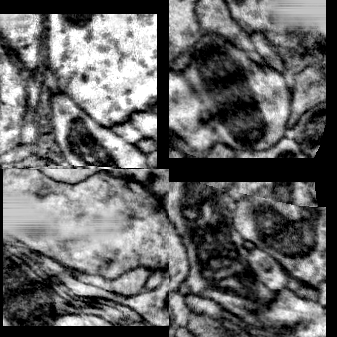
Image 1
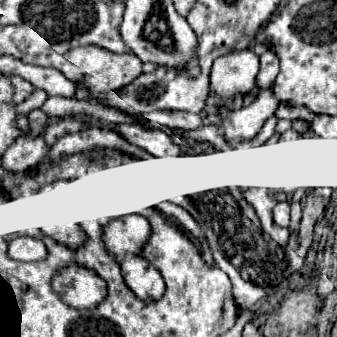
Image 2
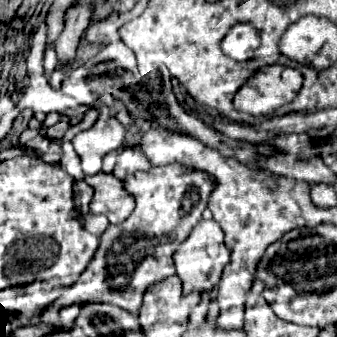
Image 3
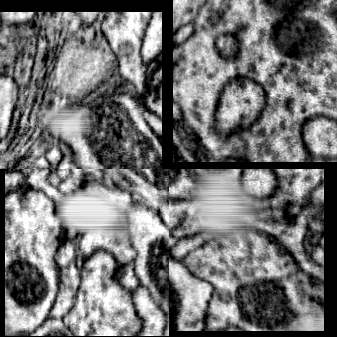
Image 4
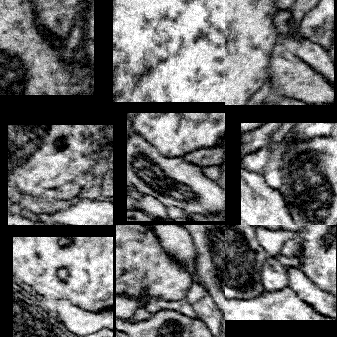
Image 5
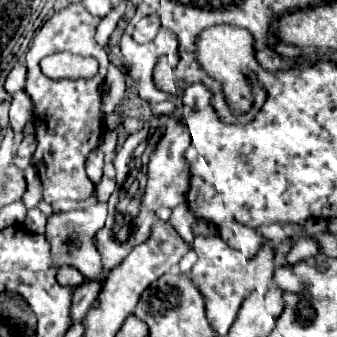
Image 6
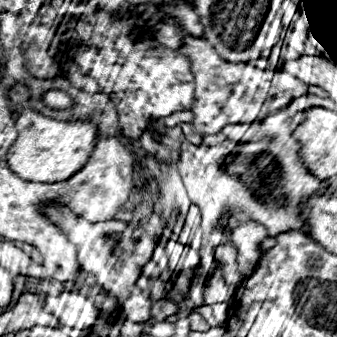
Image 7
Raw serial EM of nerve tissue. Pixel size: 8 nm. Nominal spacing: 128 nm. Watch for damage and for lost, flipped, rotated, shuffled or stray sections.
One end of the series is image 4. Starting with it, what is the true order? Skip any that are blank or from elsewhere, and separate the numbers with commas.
4, 2, 3, 7, 6, 5, 1

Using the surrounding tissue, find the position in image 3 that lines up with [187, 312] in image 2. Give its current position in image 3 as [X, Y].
[181, 37]

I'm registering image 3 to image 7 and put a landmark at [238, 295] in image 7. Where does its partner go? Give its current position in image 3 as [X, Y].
[64, 186]

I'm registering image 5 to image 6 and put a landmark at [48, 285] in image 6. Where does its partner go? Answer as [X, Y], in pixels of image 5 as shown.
[262, 294]

